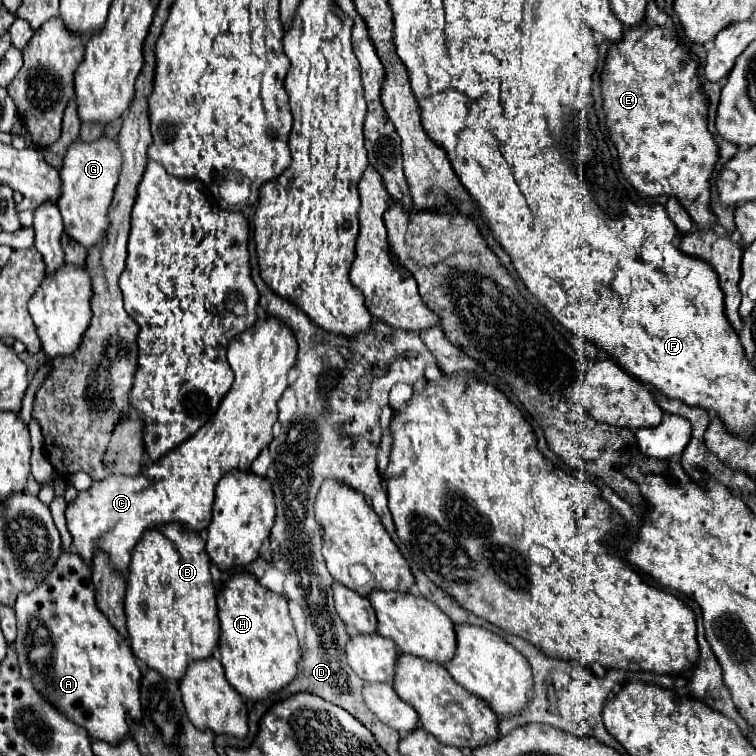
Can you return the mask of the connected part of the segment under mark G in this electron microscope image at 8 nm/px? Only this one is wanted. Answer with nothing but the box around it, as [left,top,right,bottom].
[57,136,121,248]

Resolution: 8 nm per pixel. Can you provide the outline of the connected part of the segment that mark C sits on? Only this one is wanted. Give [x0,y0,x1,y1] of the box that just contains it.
[65,316,297,572]

